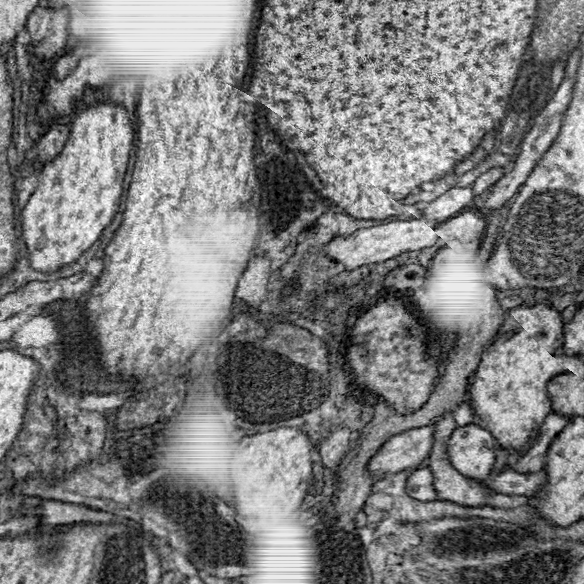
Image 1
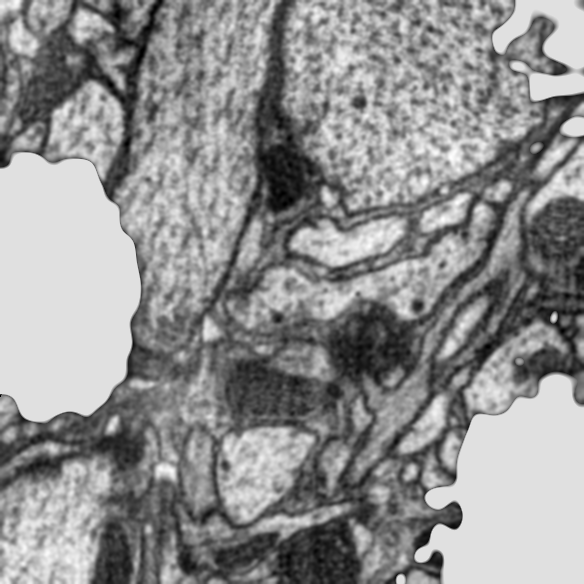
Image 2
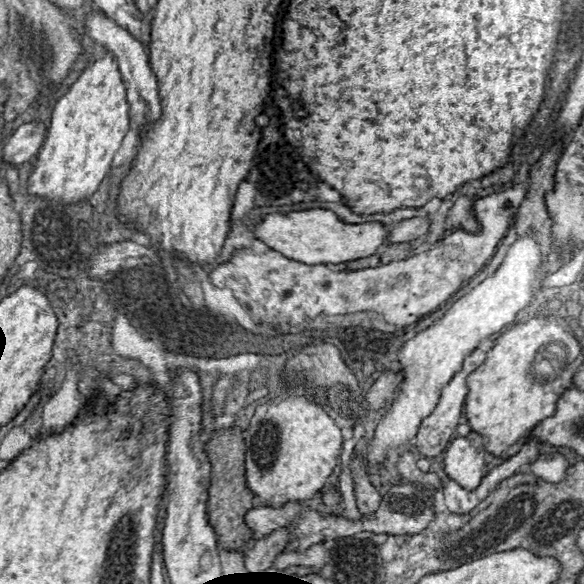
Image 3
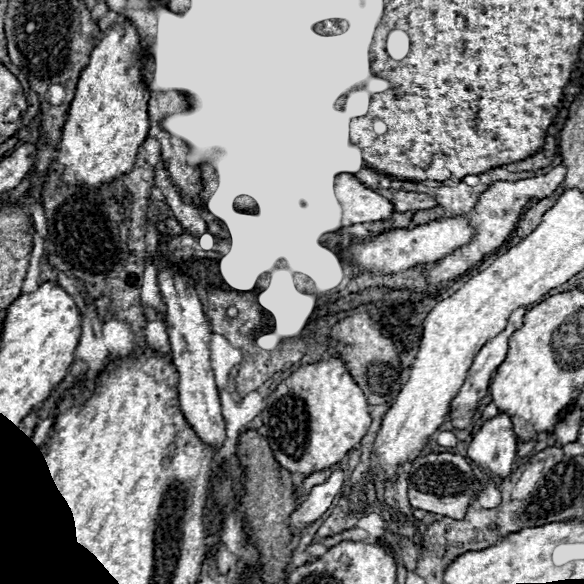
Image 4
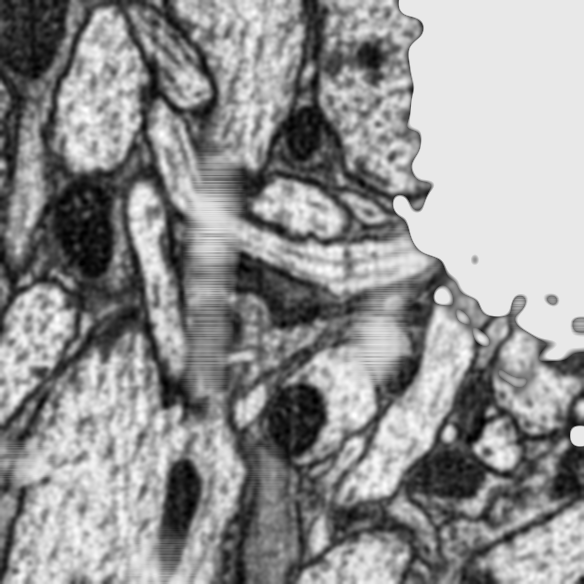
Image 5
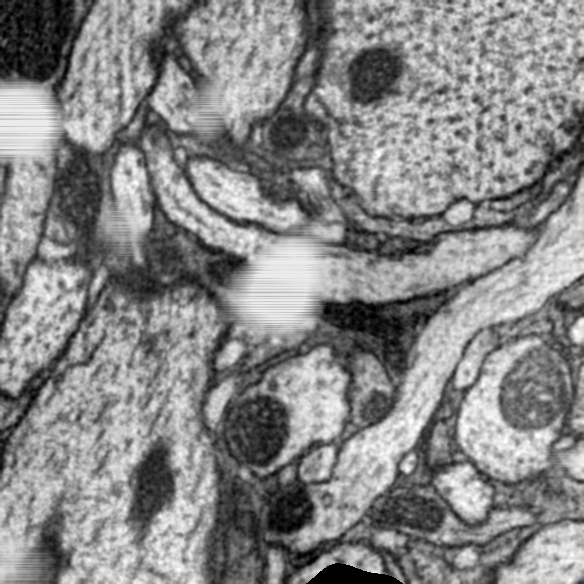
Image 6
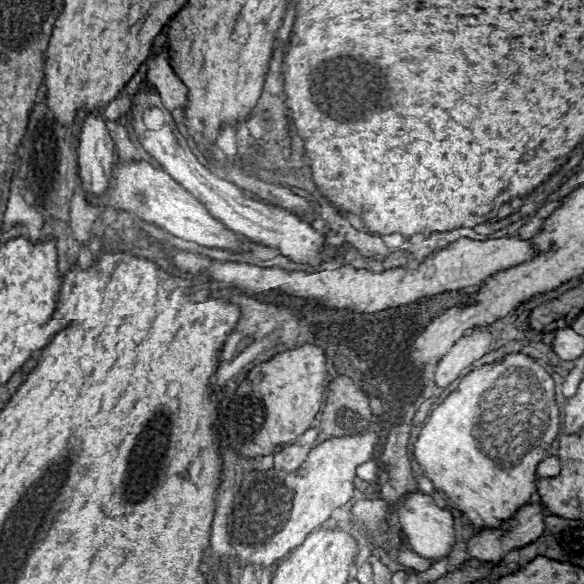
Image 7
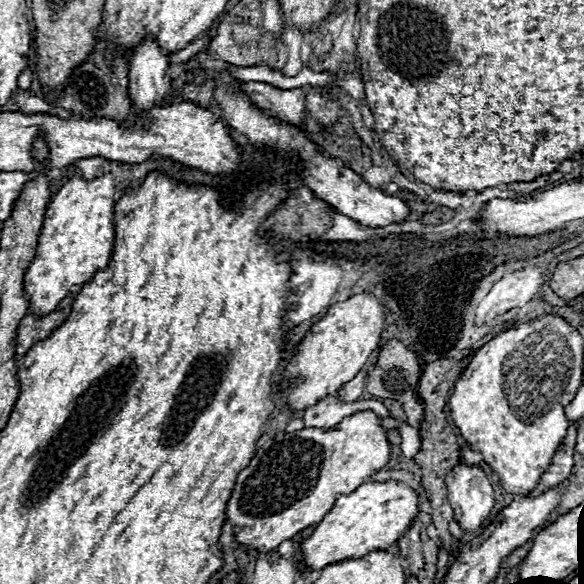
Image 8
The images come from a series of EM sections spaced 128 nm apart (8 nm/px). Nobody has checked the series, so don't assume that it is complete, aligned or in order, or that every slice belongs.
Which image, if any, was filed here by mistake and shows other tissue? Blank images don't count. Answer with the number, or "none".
none

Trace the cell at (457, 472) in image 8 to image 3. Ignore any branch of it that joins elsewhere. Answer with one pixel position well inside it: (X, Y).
(465, 459)

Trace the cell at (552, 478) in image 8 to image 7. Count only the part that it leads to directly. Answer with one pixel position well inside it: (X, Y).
(489, 546)

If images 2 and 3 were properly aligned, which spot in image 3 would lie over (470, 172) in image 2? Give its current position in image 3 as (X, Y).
(471, 170)

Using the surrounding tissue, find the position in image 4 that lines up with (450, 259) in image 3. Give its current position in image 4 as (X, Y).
(478, 231)

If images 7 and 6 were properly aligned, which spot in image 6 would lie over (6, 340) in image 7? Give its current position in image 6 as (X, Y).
(28, 345)

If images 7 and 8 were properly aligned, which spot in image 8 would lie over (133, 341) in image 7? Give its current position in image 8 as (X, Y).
(161, 300)

